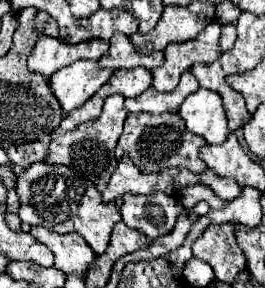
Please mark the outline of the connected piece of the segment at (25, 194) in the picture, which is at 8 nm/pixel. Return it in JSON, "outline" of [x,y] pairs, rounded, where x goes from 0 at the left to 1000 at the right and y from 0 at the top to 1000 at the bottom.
{"outline":[[[125,569],[87,604],[64,611],[64,674],[79,688],[72,757],[109,778],[155,778],[223,813],[306,806],[321,840],[351,861],[358,882],[389,882],[426,785],[457,764],[449,722],[426,701],[389,701],[381,674],[343,632],[275,625],[275,590],[253,576],[208,569]]]}

